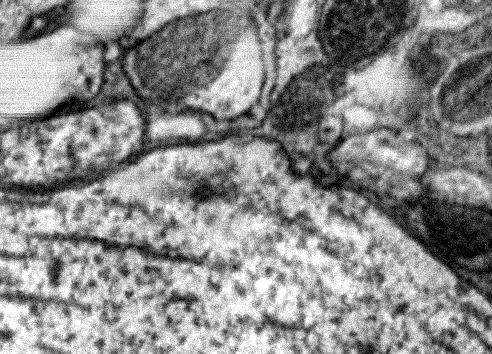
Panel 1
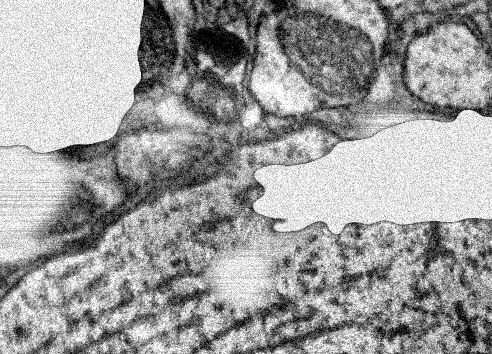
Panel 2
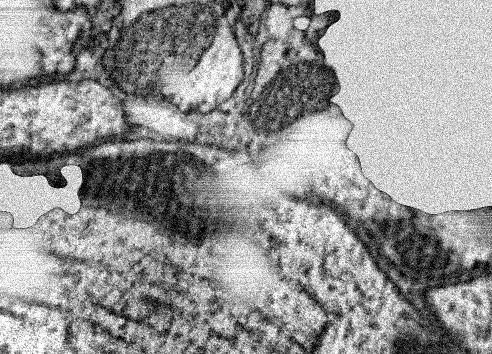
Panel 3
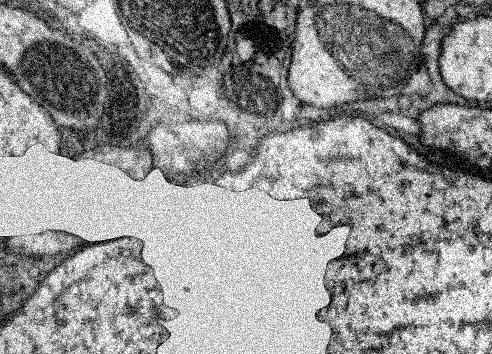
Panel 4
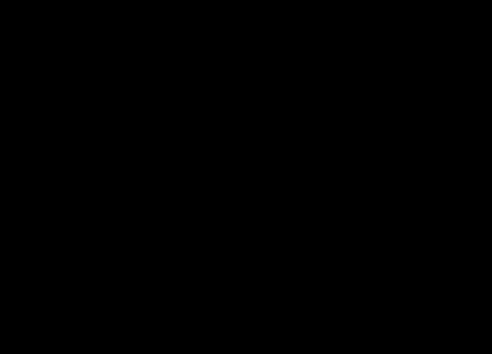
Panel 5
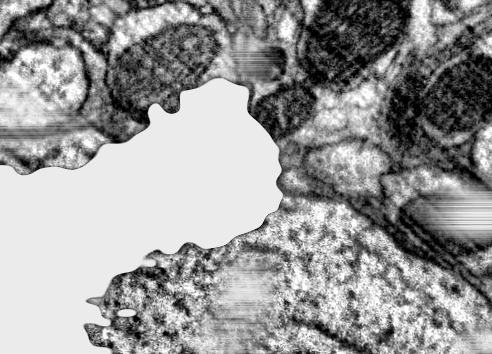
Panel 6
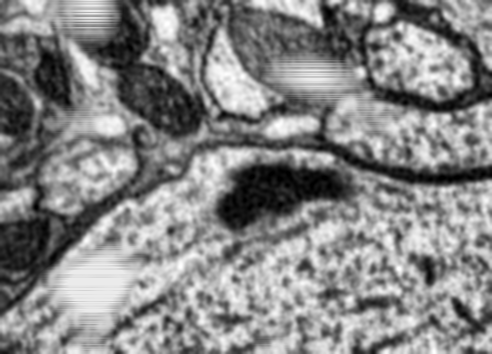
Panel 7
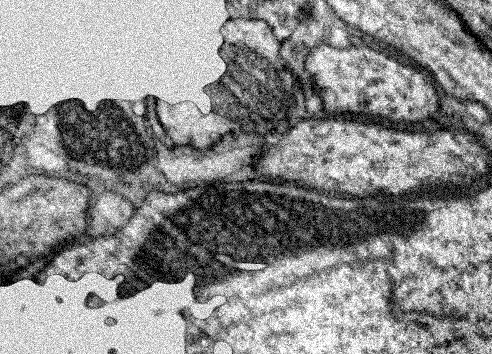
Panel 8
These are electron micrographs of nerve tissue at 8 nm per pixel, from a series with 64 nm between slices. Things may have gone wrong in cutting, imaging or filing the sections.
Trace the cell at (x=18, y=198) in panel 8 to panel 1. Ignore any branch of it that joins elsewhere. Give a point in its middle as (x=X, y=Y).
(x=377, y=161)

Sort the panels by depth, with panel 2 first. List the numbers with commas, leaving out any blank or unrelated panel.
2, 4, 6, 1, 7, 3, 8

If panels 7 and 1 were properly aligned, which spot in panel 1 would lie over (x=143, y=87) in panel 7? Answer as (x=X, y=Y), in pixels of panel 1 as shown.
(x=332, y=81)

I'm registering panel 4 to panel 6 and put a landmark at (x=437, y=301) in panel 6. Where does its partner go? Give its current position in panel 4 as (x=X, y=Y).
(x=90, y=283)

